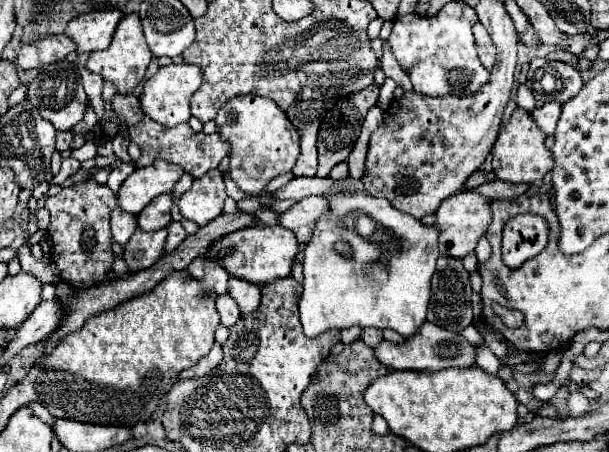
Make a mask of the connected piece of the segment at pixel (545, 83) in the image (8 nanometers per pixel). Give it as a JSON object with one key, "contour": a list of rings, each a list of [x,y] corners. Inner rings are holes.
{"contour":[[[533,58],[529,66],[529,84],[539,102],[563,104],[581,90],[583,80],[579,72],[565,62]]]}

